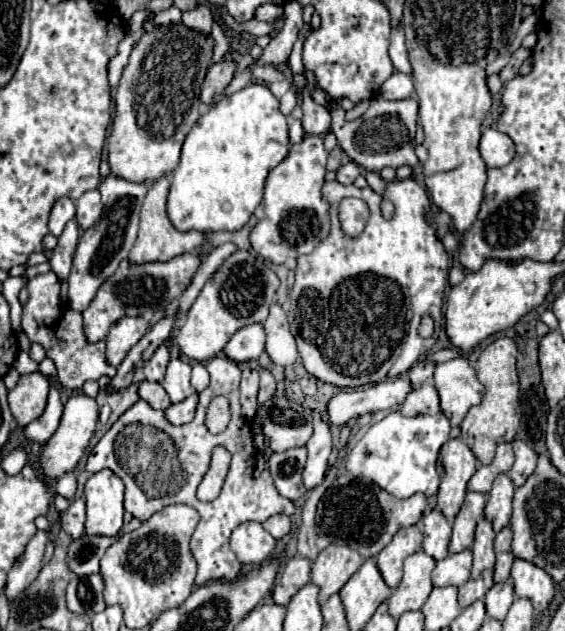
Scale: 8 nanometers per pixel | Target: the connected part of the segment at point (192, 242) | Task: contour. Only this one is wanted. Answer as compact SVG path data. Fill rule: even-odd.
M169 174L161 176L159 180L153 182L153 186L149 188L143 208L141 208L141 222L139 222L139 234L135 240L135 246L129 252L129 260L135 264L143 264L143 262L165 262L171 260L179 254L185 252L193 252L195 248L201 246L203 242L203 234L197 230L189 230L189 232L179 232L171 220L167 218L165 212L165 202L167 202L167 194L169 194Z

